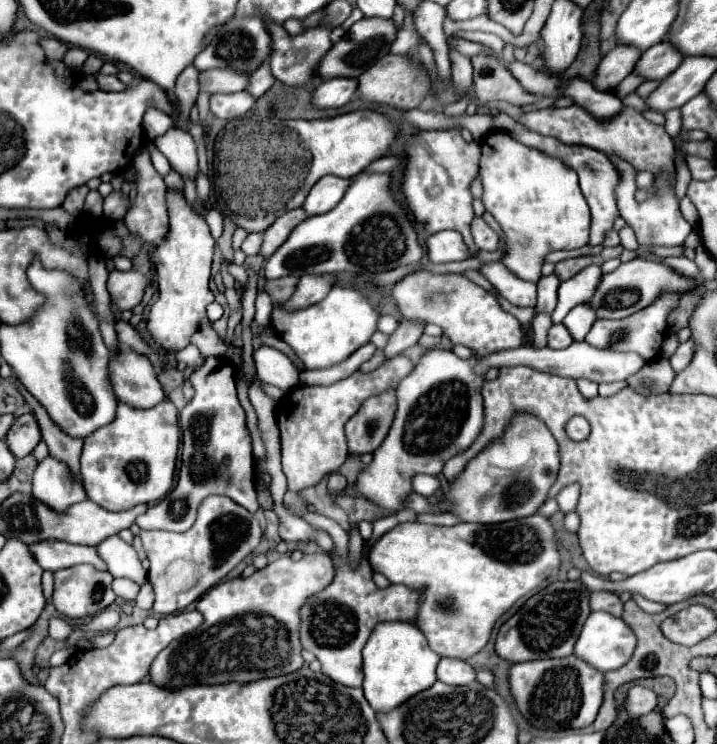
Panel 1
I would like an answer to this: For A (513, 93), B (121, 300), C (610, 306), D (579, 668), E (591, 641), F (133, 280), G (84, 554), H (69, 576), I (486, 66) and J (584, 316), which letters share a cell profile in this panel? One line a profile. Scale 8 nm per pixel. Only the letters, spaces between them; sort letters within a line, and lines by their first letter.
A I
B F
C
D
E
G
H
J

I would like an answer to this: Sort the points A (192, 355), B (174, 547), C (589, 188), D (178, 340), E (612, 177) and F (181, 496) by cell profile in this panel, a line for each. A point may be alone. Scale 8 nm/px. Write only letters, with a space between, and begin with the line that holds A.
A
B
C E
D
F

